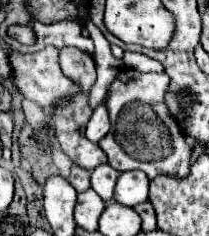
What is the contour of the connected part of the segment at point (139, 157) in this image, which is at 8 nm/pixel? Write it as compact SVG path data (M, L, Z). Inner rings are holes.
M122 68L116 80L110 84L106 96L106 108L110 114L110 132L100 140L100 148L108 156L108 164L96 166L92 172L92 190L110 202L114 198L114 186L118 172L142 170L150 180L158 174L172 174L176 178L186 178L190 170L192 146L186 142L184 132L172 118L164 96L168 92L170 78L166 74L140 74L132 68ZM112 166L118 170L114 170Z

